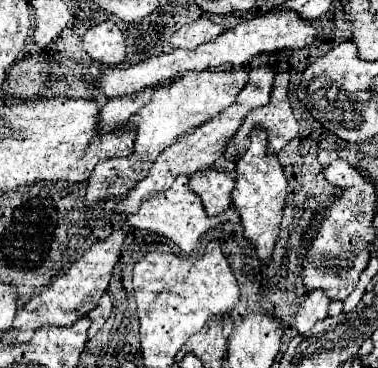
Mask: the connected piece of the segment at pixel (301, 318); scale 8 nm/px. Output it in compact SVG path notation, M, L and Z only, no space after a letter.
M321 290L309 292L309 296L299 306L297 316L295 316L295 326L297 326L299 334L309 332L315 326L315 322L327 318L327 308L329 308L329 298L325 296L325 292L321 292Z

